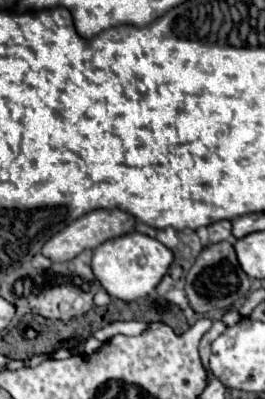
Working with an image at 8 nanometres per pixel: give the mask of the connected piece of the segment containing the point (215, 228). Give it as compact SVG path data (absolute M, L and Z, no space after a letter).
M224 219L224 221L216 221L208 227L210 231L210 243L220 243L220 241L236 241L232 235L232 221Z

